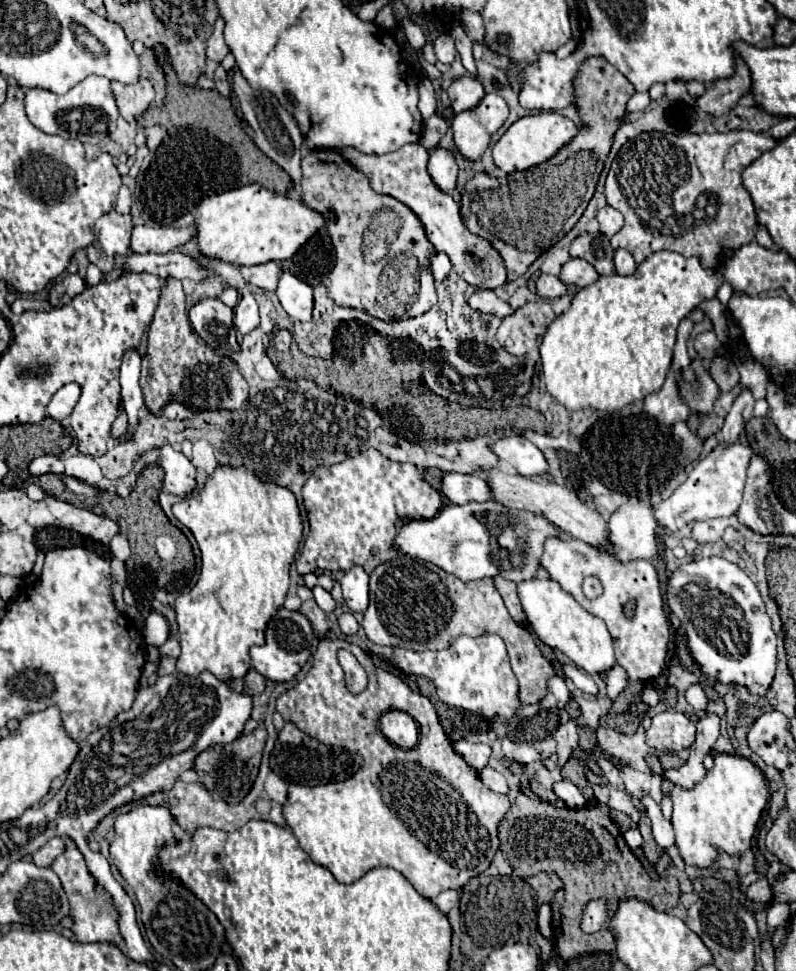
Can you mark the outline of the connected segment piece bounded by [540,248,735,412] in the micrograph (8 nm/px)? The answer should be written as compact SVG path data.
M725 248L719 254L719 264L705 268L697 256L685 258L677 252L663 250L651 254L629 276L599 276L593 284L581 288L573 296L571 308L551 322L540 346L542 380L549 394L567 410L585 410L593 406L595 410L613 412L625 404L643 400L647 394L659 392L671 366L679 322L699 308L703 300L715 298L723 284L723 262L733 258L733 254L735 248Z

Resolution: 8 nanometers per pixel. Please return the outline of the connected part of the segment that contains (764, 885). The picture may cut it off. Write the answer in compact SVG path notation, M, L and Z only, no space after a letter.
M761 878L761 880L757 880L755 884L751 884L745 894L747 894L753 902L769 904L769 902L773 900L773 894L771 894L771 892L773 892L773 890L771 890L771 884L769 884L765 878Z

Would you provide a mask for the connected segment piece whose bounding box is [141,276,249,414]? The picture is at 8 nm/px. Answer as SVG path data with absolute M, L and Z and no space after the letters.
M171 276L165 278L165 286L161 290L161 298L149 326L149 346L141 368L141 388L145 396L145 406L155 414L171 398L179 398L195 408L235 410L241 408L249 396L247 382L237 372L235 364L227 356L199 344L195 334L191 332L185 292L181 288L181 282Z

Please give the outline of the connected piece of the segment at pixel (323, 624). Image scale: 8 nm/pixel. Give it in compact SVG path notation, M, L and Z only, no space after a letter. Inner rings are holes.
M299 584L297 588L297 594L299 598L303 598L303 606L301 606L301 612L311 620L313 628L319 632L319 634L325 634L329 630L329 620L327 620L327 614L317 606L317 602L313 600L313 594L309 588L305 588L303 584Z

